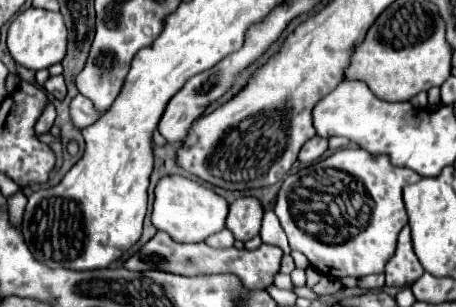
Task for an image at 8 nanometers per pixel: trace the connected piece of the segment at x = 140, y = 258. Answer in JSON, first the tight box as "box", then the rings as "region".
{"box":[124,231,282,289],"region":[[[158,231],[138,253],[134,253],[130,259],[126,259],[124,267],[128,271],[168,271],[176,275],[200,275],[200,273],[236,273],[246,289],[266,289],[272,285],[274,273],[280,269],[282,249],[274,245],[260,245],[254,251],[246,249],[212,249],[206,243],[176,243],[168,233]]]}

